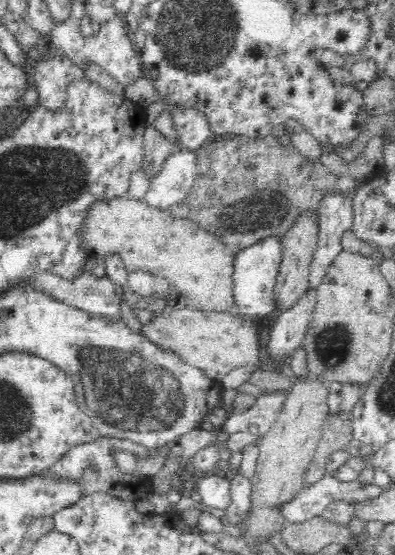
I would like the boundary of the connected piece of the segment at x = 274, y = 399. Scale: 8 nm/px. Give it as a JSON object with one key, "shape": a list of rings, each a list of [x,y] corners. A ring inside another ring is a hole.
{"shape":[[[288,390],[263,394],[257,398],[256,404],[244,412],[229,414],[223,426],[226,432],[250,432],[263,435],[277,419],[285,405]]]}

